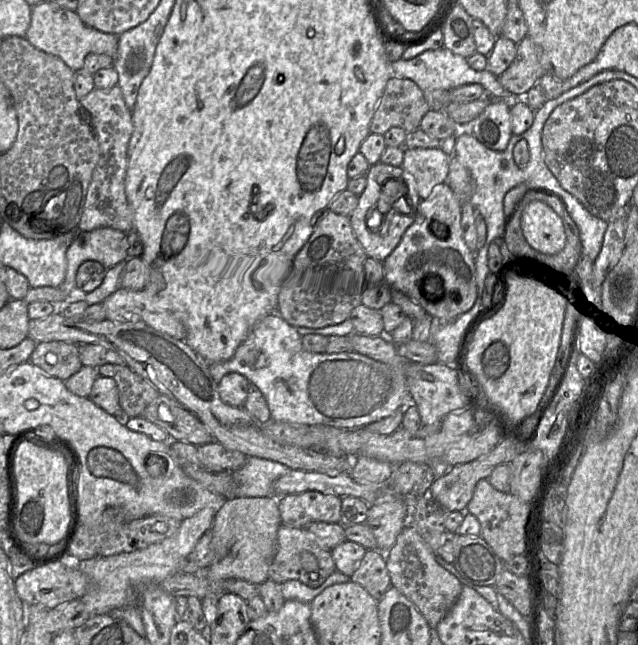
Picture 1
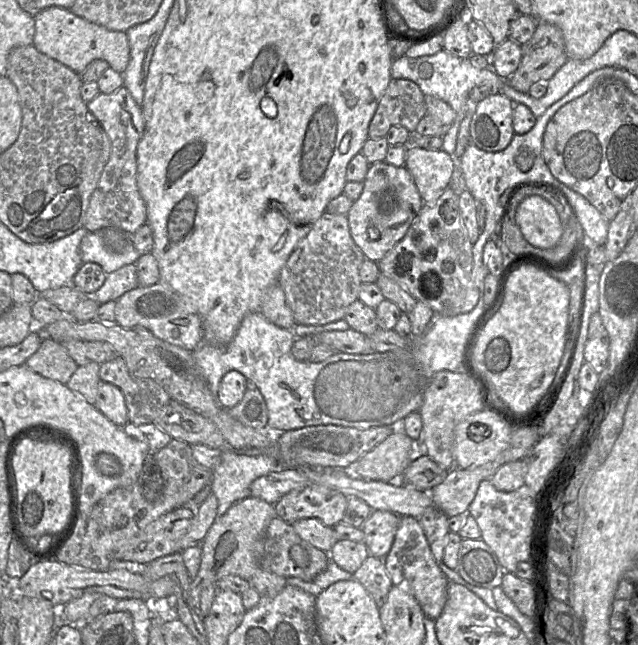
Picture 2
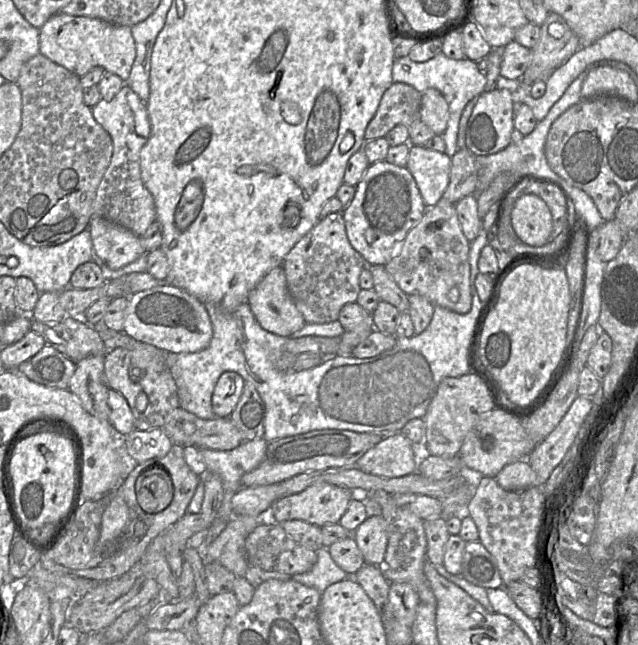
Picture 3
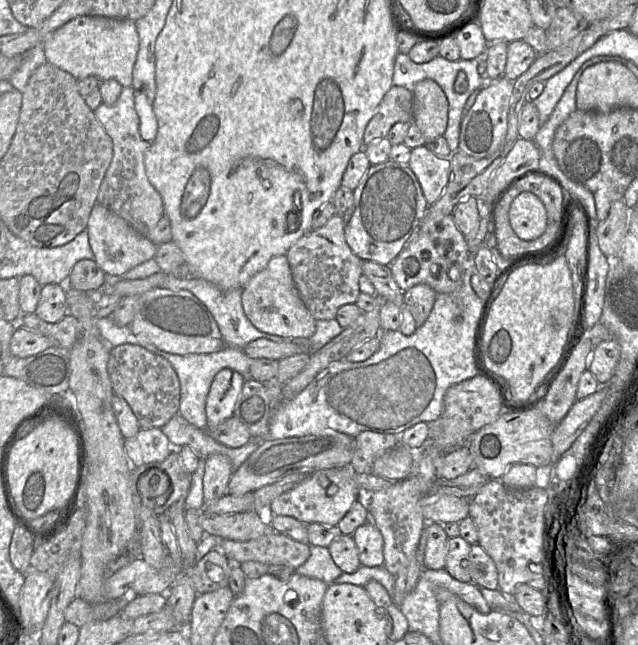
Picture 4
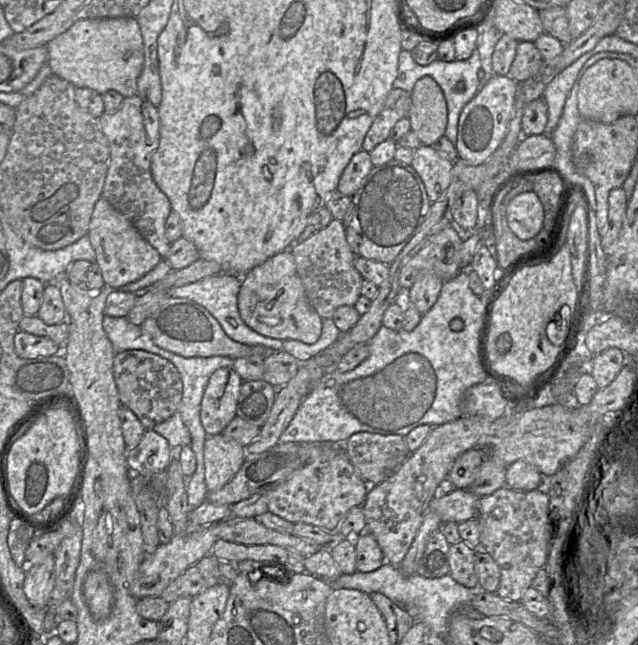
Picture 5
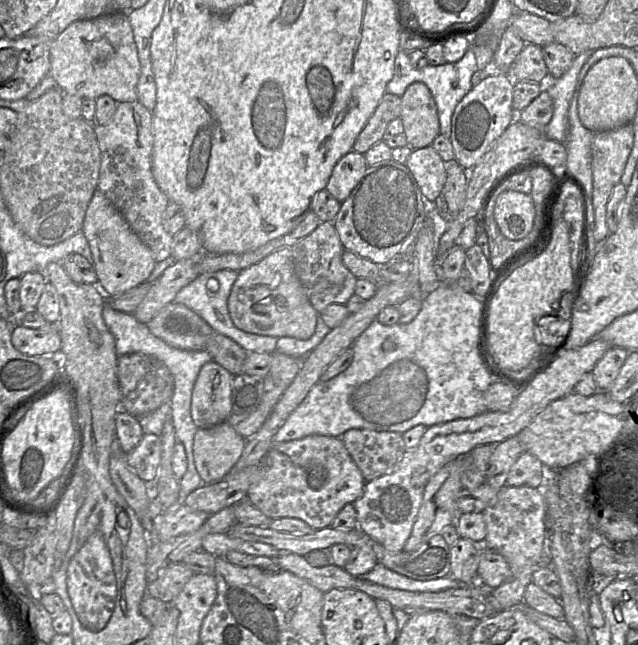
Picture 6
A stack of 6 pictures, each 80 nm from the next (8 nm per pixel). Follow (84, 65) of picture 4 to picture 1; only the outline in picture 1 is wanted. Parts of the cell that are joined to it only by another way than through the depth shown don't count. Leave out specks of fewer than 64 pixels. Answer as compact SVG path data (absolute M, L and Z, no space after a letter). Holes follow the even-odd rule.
M42 2L31 9L31 22L25 38L35 48L60 58L74 72L80 72L90 53L106 54L115 59L118 51L118 36L104 33L87 26L75 11L51 2Z

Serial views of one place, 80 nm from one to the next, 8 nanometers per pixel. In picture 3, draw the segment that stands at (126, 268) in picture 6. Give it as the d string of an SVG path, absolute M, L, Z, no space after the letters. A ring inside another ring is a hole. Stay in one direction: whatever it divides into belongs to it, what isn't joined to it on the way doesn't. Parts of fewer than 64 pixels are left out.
M93 216L88 225L94 253L111 269L120 269L147 251L140 237L103 217Z

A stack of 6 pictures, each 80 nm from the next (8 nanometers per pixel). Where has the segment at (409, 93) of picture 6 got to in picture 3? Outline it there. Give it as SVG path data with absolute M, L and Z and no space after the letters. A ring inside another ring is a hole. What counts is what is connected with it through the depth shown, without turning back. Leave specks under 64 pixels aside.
M428 88L421 95L420 121L435 135L442 135L449 120L449 106L443 94L435 88Z

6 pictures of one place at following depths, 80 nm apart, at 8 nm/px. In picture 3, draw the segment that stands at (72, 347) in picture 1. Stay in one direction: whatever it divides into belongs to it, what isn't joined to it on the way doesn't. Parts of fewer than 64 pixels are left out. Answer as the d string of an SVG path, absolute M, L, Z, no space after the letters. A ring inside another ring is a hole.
M46 344L36 355L18 365L17 371L49 388L68 389L76 363Z

